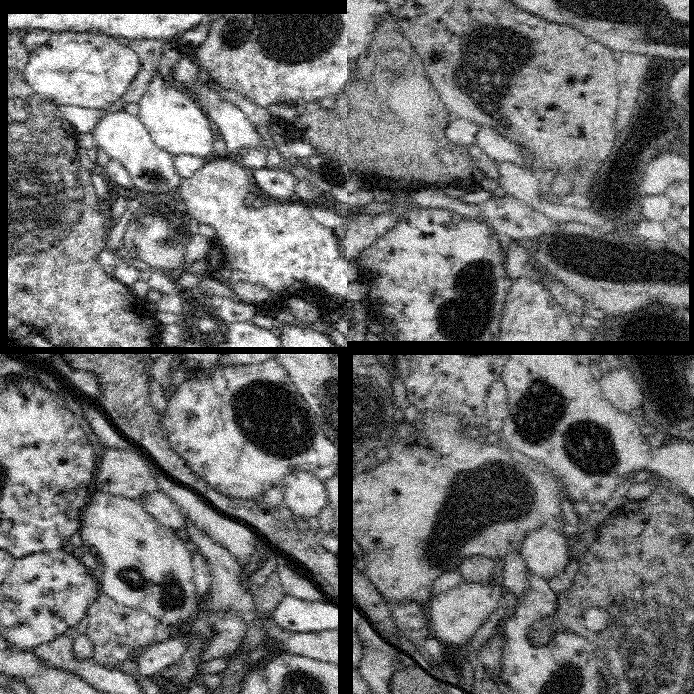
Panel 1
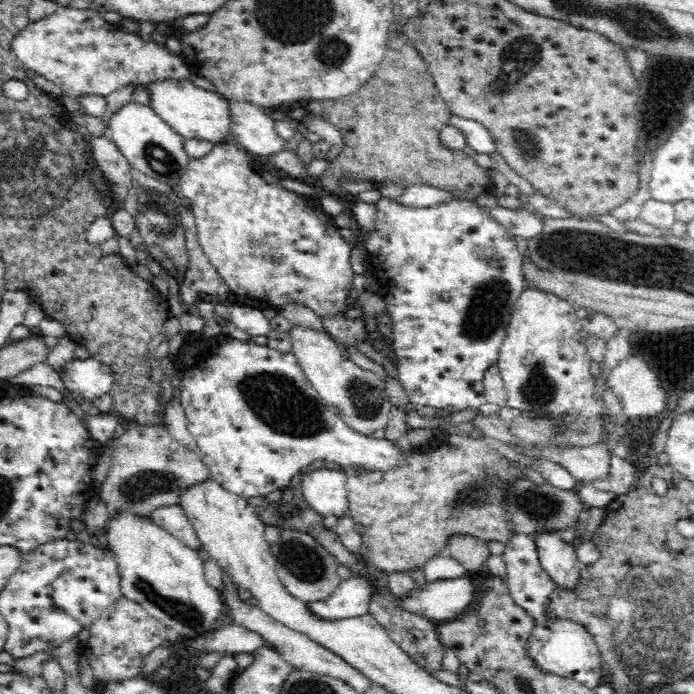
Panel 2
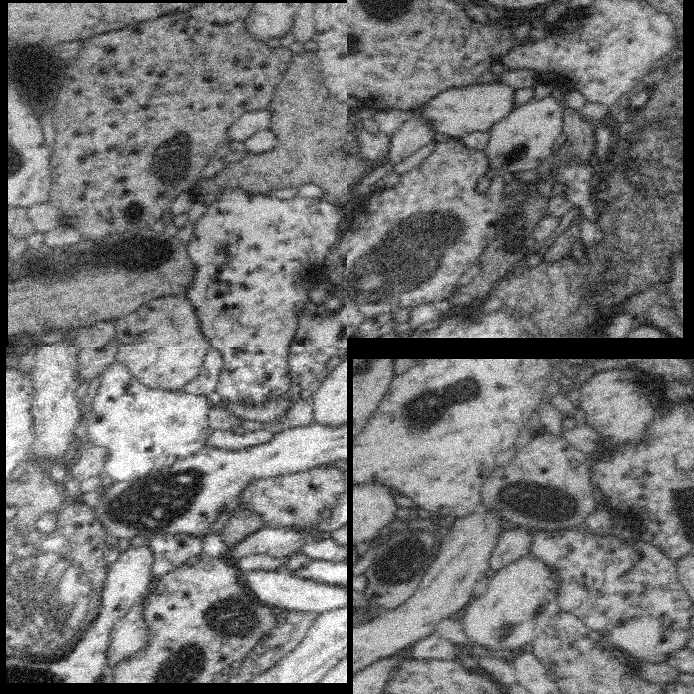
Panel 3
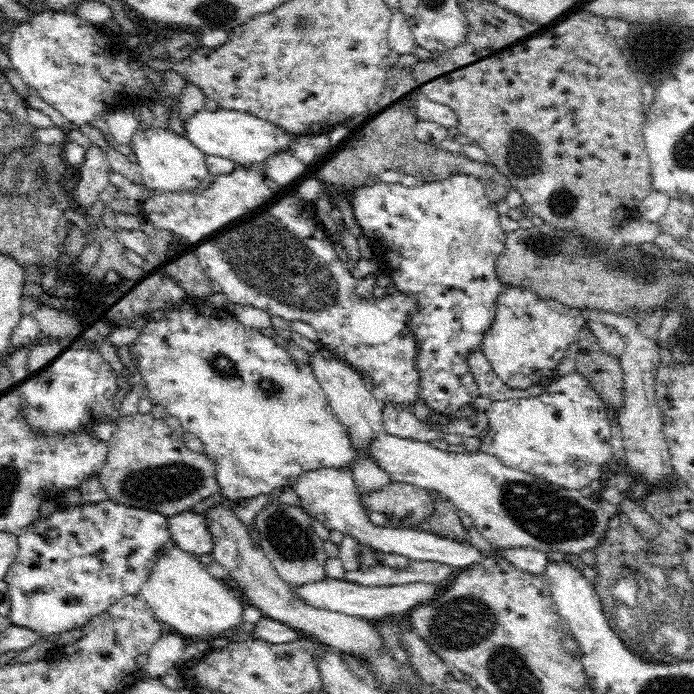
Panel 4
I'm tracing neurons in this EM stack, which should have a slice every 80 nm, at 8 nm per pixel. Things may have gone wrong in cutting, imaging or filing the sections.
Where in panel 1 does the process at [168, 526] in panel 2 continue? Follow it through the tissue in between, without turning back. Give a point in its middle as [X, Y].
[158, 505]

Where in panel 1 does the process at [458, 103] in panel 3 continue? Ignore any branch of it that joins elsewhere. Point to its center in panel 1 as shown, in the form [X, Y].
[177, 126]

